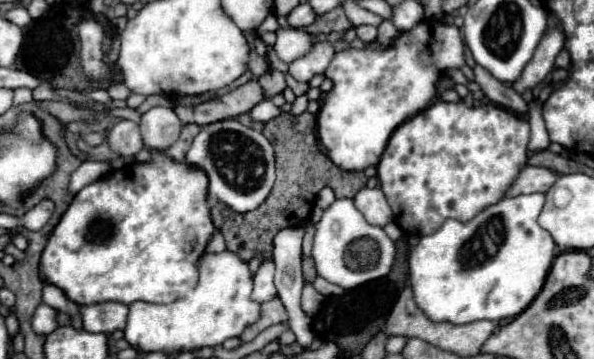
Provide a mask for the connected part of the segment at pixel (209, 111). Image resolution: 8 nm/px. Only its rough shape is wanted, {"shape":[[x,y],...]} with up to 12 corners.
{"shape":[[257,79],[195,109],[177,105],[181,123],[209,125],[247,113],[263,99]]}

